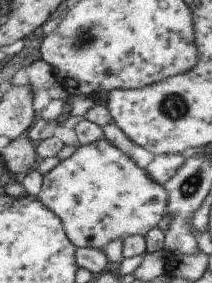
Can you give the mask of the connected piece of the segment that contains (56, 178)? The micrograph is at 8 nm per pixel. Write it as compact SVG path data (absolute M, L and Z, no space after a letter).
M104 138L91 145L81 146L72 156L64 159L51 171L43 174L41 189L37 194L64 222L67 235L77 247L103 249L116 239L125 241L130 235L144 235L160 224L166 214L168 191L154 182L149 171L142 169L116 145Z

